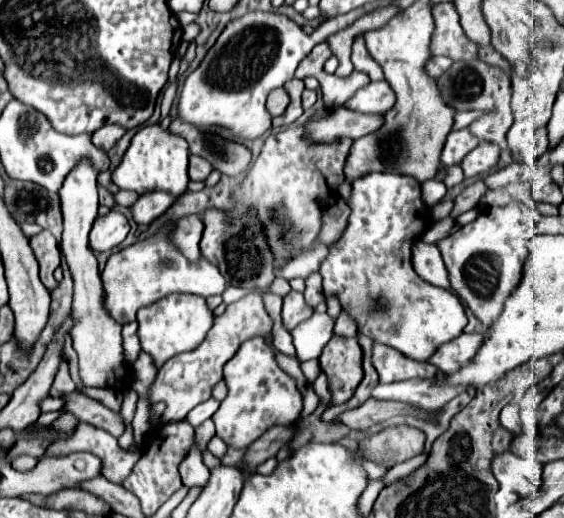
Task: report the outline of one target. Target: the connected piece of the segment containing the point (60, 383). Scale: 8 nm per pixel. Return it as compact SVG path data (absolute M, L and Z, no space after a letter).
M61 363L59 371L57 371L57 377L55 377L55 383L51 387L51 397L61 397L63 393L69 393L69 391L75 391L75 383L73 379L69 377L69 371L67 371L67 363Z

